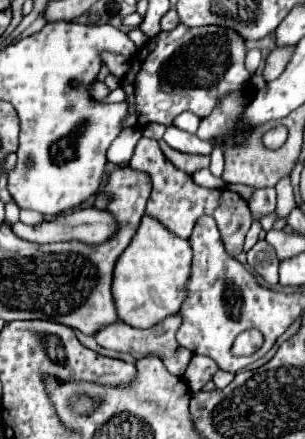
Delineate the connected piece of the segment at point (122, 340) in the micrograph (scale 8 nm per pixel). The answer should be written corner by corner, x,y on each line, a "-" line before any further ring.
172,314
168,318
164,318
162,322
158,322
156,326
148,328
148,330
140,330
140,328
132,328
132,326
126,326
122,322
114,322
114,324
108,324
104,328
100,328
96,334
94,334
94,340
102,346
102,348
108,348
108,350
116,350
116,352
128,352
136,358
142,358
146,354
156,354
162,358
162,362
166,364
166,368
174,374
174,376
182,376
186,372
186,366
192,358
192,352
182,348
178,342
176,342
176,320
182,320
180,314

